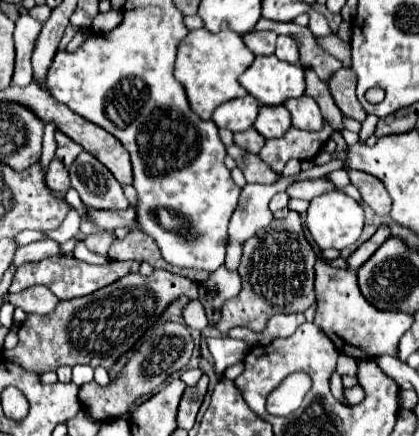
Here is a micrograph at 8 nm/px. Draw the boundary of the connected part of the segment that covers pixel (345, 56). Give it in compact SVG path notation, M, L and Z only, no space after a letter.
M335 33L333 35L329 35L329 37L317 37L319 39L319 45L331 55L331 57L335 57L335 59L339 59L342 62L344 68L351 68L352 66L352 57L349 57L349 53L351 53L351 47L347 45L347 43L343 43Z

